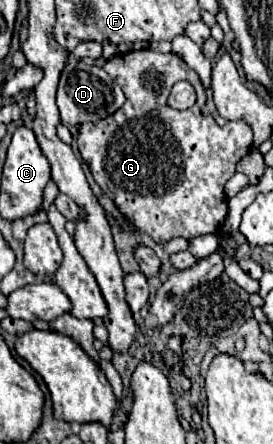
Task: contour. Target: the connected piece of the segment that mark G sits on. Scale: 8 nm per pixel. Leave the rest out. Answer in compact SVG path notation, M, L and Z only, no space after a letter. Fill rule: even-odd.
M146 48L146 50L132 50L132 52L128 52L128 54L118 54L118 56L114 56L112 60L108 60L108 62L104 64L104 70L106 70L108 76L110 76L112 80L116 80L116 84L122 88L122 92L124 92L124 96L126 96L126 102L122 104L122 108L118 108L118 112L110 114L106 120L100 120L100 122L96 122L96 124L94 124L94 122L86 122L86 124L80 126L78 150L80 150L82 160L90 166L90 172L92 172L96 184L102 188L102 192L118 206L118 210L120 210L136 228L144 230L144 232L146 232L148 236L152 236L158 244L164 244L164 242L168 242L168 240L172 240L172 238L178 238L178 236L182 236L182 238L186 238L186 240L192 240L192 238L202 236L202 234L216 234L216 232L220 232L222 226L224 226L224 222L226 222L226 216L228 216L228 202L226 202L226 194L224 194L224 184L226 184L228 178L236 172L236 164L240 162L240 158L244 158L244 156L250 152L250 148L252 148L252 128L250 128L246 122L242 122L242 120L238 120L238 122L228 122L226 126L218 126L216 120L214 120L210 114L202 114L202 106L206 104L206 90L204 90L204 86L202 86L202 82L200 82L200 78L198 78L198 74L196 74L194 70L190 70L190 68L186 66L186 62L180 60L176 54L160 54L160 52L154 52L154 50L150 50L150 48ZM178 80L188 80L188 82L192 82L192 86L196 88L196 94L198 94L196 104L194 104L190 110L186 110L186 112L172 112L172 108L168 106L168 94L170 94L170 90L172 90L172 84L178 82Z

